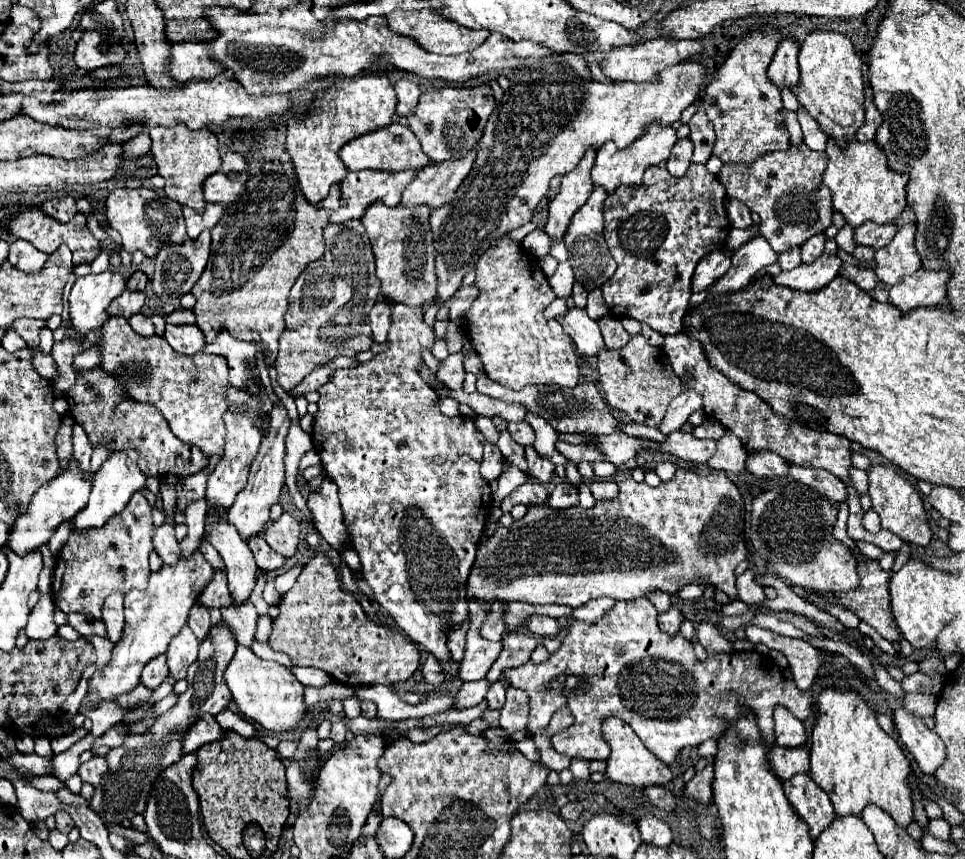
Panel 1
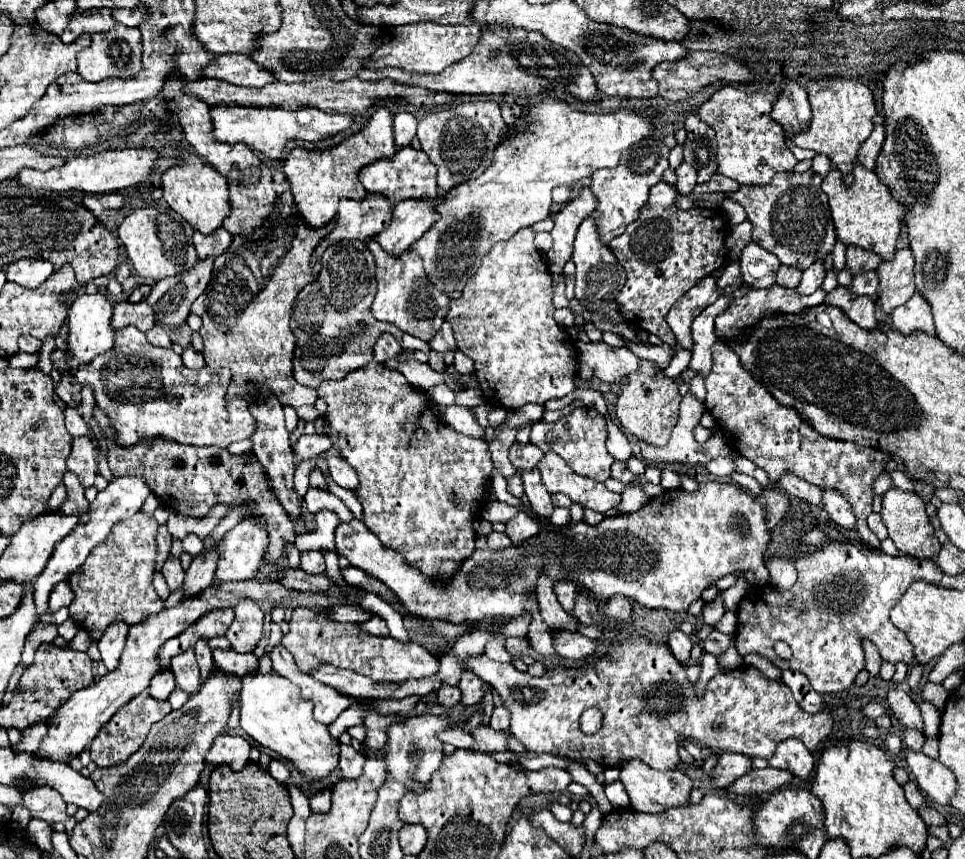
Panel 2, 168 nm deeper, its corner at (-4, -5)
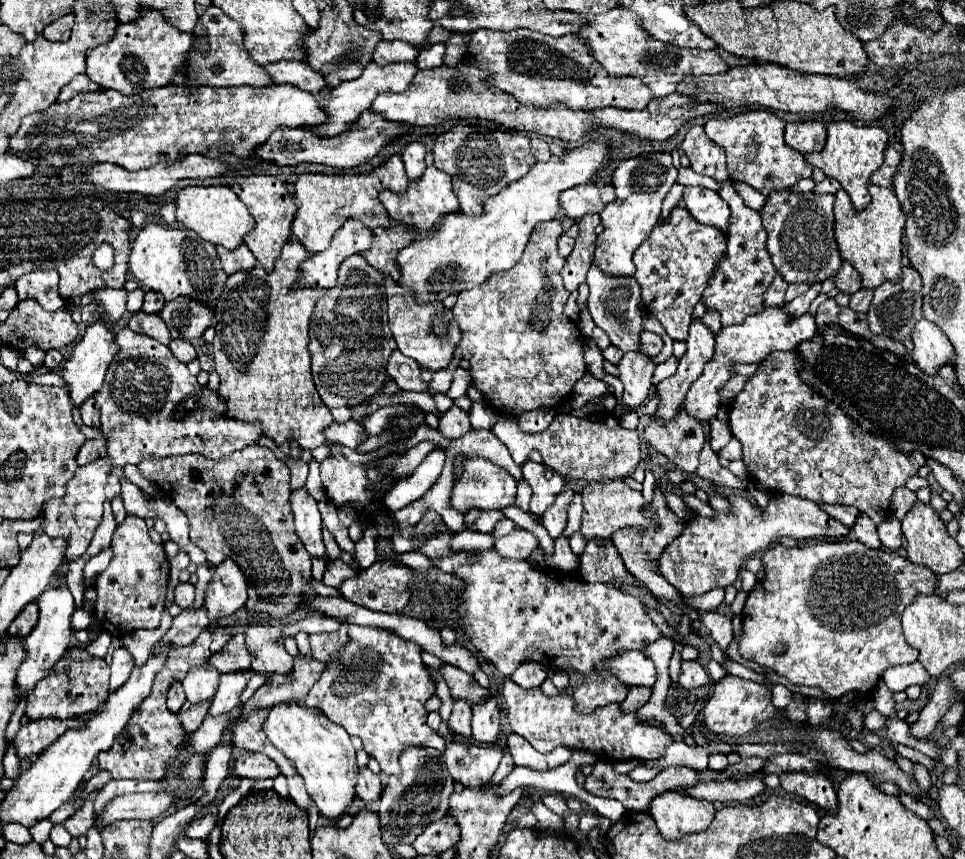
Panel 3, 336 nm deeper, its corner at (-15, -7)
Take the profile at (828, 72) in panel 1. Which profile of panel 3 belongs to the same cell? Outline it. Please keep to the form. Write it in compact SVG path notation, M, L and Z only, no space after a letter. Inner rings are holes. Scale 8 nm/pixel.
M831 120L827 124L827 142L823 150L807 154L807 162L811 166L821 168L827 176L837 178L841 186L849 192L855 210L861 210L871 202L867 184L869 176L883 164L885 146L887 146L887 132L881 126L855 126L849 120Z

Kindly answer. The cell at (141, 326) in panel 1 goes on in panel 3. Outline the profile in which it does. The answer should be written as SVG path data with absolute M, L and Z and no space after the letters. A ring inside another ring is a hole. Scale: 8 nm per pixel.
M171 340L171 342L169 342L169 350L171 350L181 362L185 362L185 364L197 356L193 344L191 344L191 342L185 342L185 340Z

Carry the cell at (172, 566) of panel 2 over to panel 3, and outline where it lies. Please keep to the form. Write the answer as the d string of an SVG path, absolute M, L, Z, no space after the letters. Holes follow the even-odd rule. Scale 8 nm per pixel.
M179 582L175 586L175 604L181 608L189 608L195 600L195 586L191 582Z

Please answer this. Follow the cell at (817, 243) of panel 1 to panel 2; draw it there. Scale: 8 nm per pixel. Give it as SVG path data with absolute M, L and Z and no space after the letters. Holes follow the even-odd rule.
M816 262L816 266L810 266L810 268L802 274L802 280L800 280L796 292L798 292L800 296L812 294L812 290L818 290L818 288L822 286L824 276L826 276L824 264L822 264L822 262Z

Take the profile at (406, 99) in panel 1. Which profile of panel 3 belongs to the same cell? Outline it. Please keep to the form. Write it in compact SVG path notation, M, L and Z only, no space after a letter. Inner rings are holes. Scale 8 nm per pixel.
M407 142L403 150L403 162L409 180L417 180L425 170L425 144L423 142Z

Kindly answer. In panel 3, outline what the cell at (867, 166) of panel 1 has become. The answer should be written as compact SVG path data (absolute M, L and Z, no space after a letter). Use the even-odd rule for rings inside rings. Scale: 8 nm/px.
M869 184L869 194L871 204L855 212L847 192L835 192L835 238L843 260L849 260L861 274L862 288L874 290L885 280L901 278L901 236L907 216L893 190Z

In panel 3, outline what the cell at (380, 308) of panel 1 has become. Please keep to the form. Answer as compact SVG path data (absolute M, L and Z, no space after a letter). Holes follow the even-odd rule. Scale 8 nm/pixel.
M391 354L387 366L387 376L397 382L399 388L411 392L429 392L429 386L421 380L419 364L403 354Z

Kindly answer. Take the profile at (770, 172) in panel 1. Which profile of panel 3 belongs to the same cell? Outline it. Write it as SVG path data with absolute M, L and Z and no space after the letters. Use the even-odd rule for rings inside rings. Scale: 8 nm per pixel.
M779 190L767 196L765 206L761 208L763 226L767 230L767 250L773 258L777 272L791 282L823 282L829 276L835 276L843 264L839 248L835 244L835 214L833 214L835 196L817 194L817 192L793 192Z

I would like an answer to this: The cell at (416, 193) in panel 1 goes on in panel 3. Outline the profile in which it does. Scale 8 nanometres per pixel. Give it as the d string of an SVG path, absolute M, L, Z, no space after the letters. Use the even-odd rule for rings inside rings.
M391 222L389 228L375 228L373 234L375 242L367 252L363 252L365 260L385 276L399 280L399 266L395 264L395 260L399 250L415 240L415 228L403 228L403 224Z

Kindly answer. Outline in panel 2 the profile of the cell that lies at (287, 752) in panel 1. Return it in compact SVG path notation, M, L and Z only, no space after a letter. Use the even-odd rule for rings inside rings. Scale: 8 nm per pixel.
M272 760L270 766L268 766L268 772L270 772L270 776L272 776L276 782L280 782L280 784L284 784L284 782L290 778L290 770L288 770L286 762L280 762L280 760Z

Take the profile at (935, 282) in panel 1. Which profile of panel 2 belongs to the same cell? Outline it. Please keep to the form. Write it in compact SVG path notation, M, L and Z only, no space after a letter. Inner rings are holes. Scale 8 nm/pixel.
M914 294L904 306L900 306L892 312L892 328L906 336L914 334L914 332L924 332L924 334L936 336L930 306L920 294Z

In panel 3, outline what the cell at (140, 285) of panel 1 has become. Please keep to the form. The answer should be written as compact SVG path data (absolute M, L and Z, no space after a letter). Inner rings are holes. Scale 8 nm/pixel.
M147 292L145 294L145 302L143 302L143 312L149 312L149 314L157 314L161 308L163 308L163 304L165 304L165 300L163 300L163 296L159 296L159 292Z

